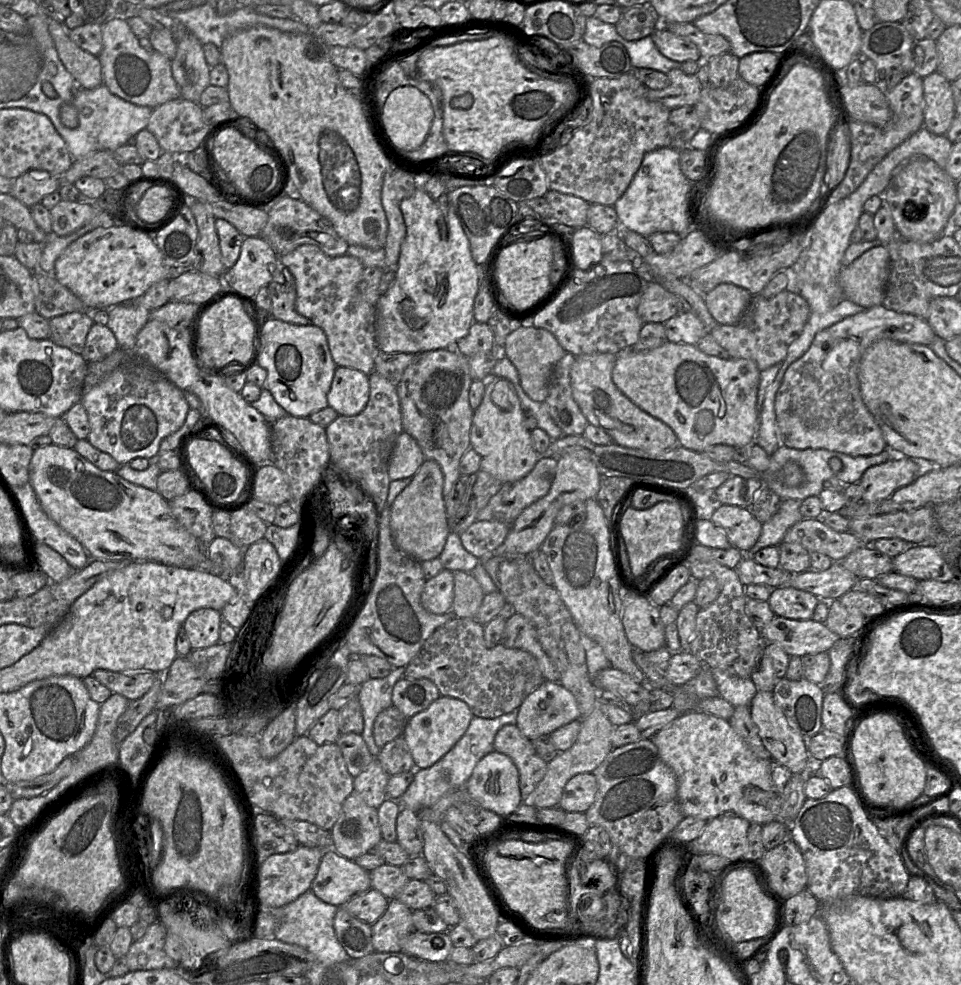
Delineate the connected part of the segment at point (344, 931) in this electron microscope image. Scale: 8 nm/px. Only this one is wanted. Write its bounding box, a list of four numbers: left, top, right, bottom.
[334,906,374,960]

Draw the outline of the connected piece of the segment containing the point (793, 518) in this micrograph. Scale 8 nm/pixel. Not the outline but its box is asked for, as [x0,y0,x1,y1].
[744,499,802,557]

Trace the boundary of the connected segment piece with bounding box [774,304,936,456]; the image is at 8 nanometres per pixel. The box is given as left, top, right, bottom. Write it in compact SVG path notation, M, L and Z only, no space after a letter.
M882 304L863 309L819 331L804 355L787 368L776 392L774 409L781 445L800 450L826 449L850 456L870 456L882 452L887 448L887 443L860 391L858 373L862 355L873 342L880 339L929 345L935 336L926 319L896 312Z

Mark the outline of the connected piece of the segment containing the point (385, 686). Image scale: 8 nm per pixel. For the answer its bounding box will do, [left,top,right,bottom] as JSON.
[358,667,405,758]

